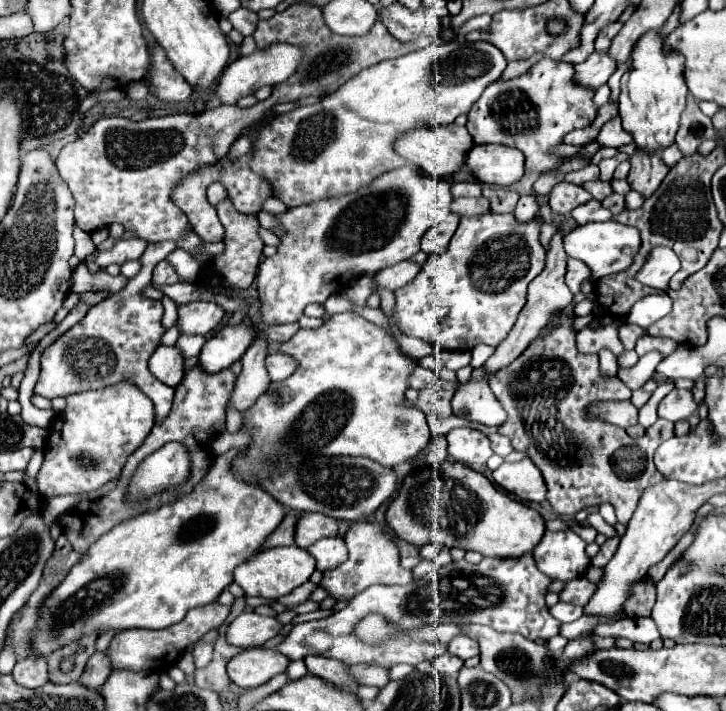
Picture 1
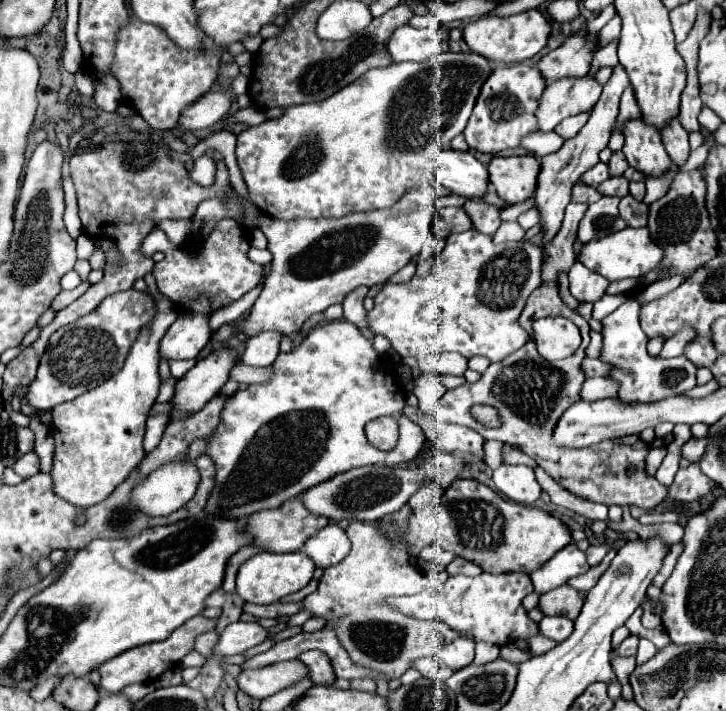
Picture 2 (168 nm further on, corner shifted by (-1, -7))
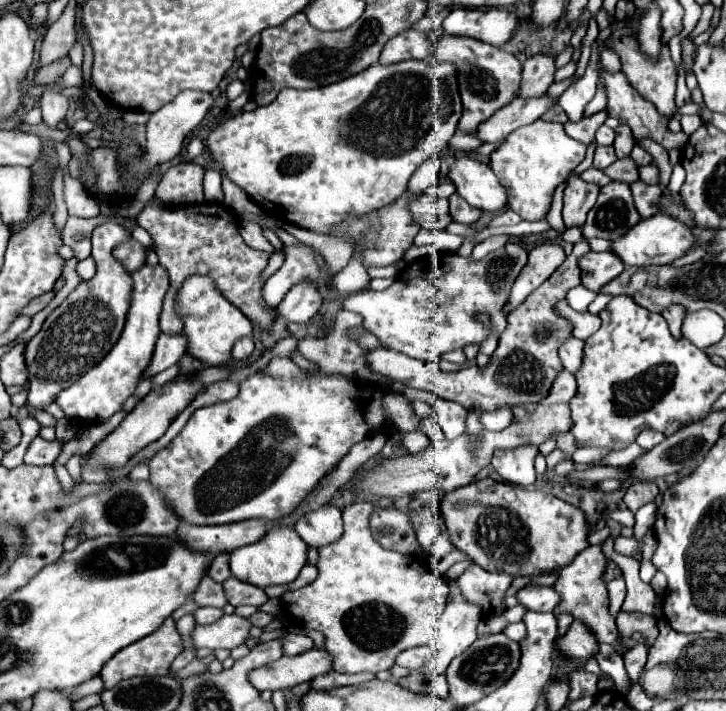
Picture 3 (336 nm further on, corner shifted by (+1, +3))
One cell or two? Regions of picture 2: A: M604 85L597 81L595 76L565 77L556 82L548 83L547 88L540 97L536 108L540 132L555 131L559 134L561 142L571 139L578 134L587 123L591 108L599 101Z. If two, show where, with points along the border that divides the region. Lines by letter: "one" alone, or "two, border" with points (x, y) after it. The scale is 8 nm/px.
A: two, border (589, 113), (582, 111), (566, 117), (554, 130)

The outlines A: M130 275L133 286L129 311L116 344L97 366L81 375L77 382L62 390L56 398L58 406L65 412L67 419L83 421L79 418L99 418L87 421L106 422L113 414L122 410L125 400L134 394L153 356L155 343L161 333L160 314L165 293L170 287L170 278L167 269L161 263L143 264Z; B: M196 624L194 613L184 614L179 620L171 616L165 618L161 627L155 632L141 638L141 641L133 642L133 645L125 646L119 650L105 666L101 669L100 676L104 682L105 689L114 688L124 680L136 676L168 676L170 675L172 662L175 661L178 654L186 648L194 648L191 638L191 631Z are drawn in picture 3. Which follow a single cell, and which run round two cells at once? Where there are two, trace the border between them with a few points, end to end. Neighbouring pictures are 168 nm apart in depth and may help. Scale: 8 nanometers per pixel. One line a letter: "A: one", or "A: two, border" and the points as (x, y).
A: one
B: two, border (176, 620), (175, 625), (181, 636), (184, 648)

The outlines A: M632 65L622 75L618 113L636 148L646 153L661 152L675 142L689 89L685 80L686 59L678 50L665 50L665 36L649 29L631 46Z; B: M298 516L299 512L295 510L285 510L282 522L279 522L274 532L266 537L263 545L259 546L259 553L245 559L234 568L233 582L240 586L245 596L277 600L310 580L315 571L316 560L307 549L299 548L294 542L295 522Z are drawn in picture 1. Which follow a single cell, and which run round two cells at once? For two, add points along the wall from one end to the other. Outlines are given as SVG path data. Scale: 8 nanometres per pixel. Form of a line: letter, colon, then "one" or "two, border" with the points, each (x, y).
A: one
B: two, border (294, 544), (265, 548), (259, 552)

